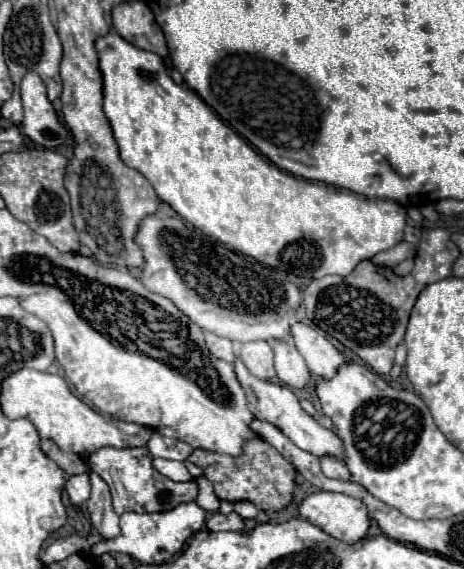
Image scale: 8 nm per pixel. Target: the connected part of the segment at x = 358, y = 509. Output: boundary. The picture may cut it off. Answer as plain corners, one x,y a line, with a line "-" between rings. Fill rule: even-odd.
316,491
302,499
298,513
302,519
344,543
360,541
370,525
364,503
342,493

